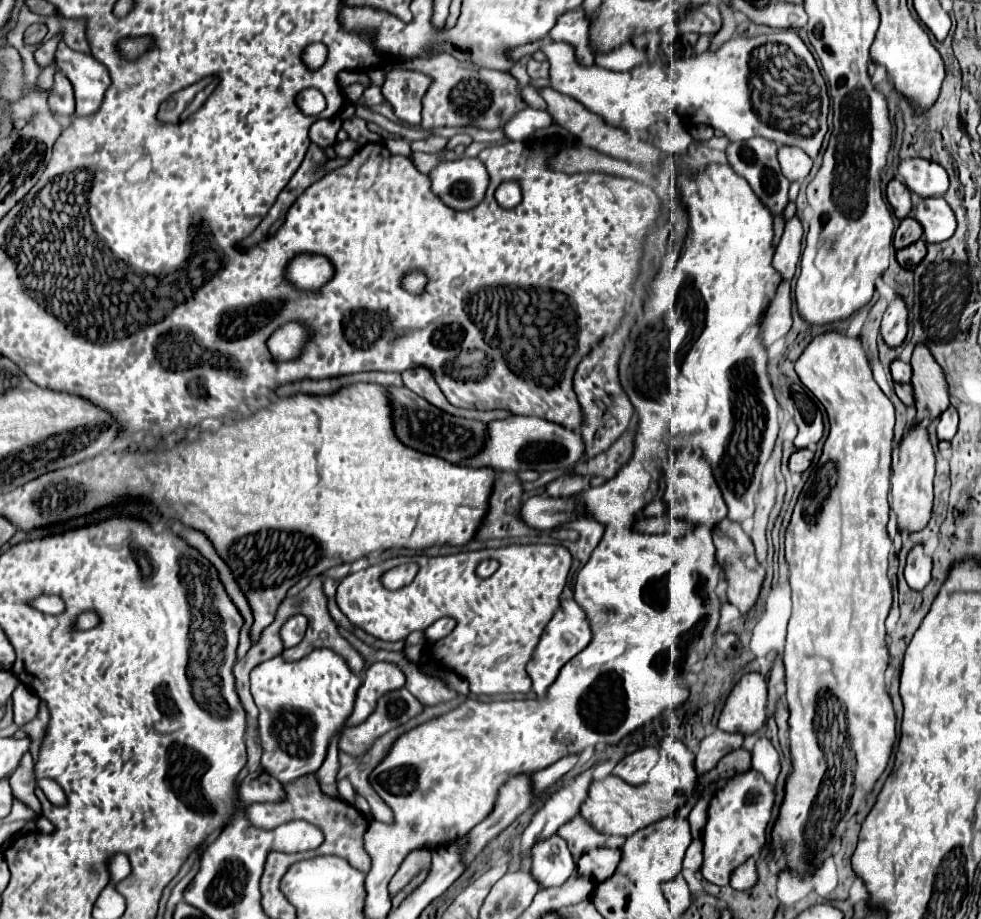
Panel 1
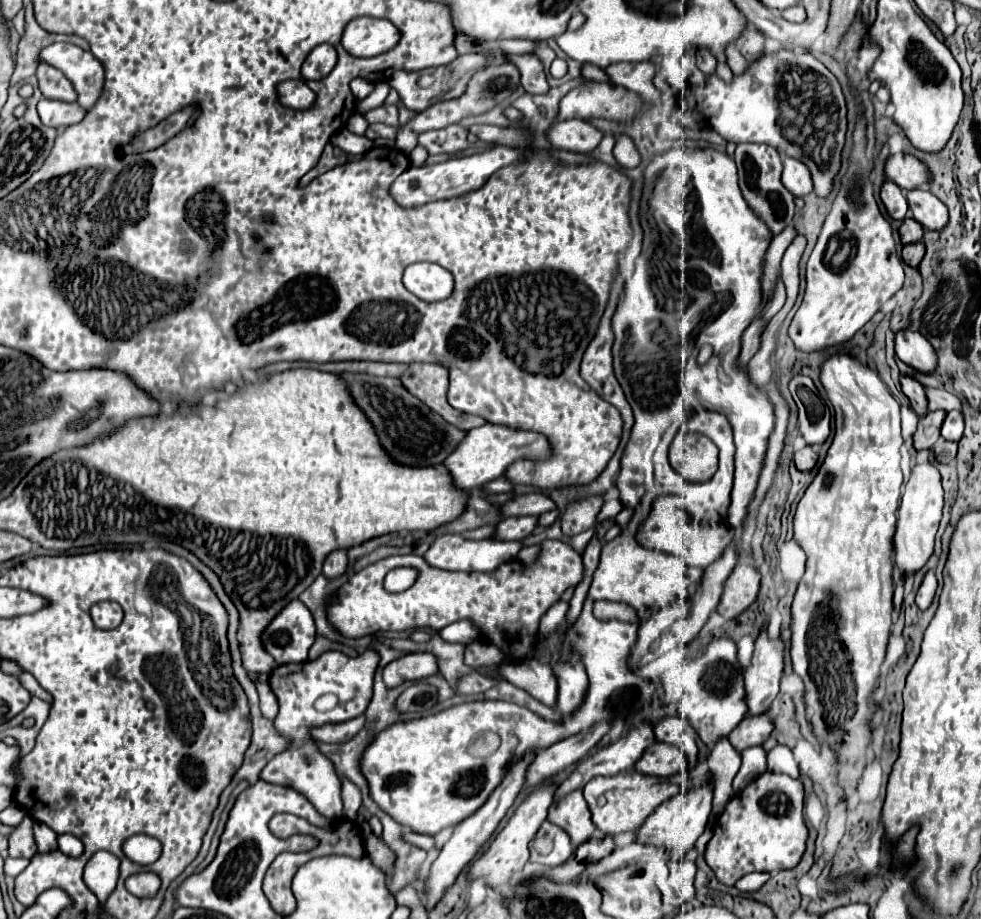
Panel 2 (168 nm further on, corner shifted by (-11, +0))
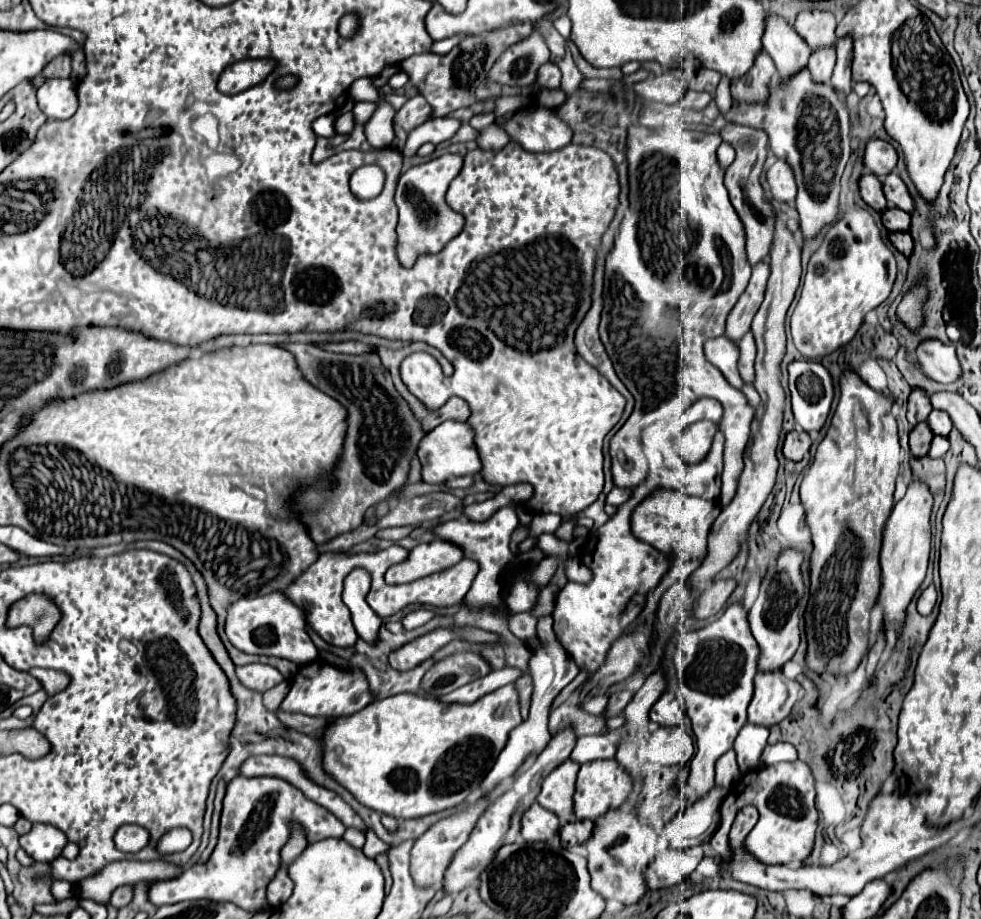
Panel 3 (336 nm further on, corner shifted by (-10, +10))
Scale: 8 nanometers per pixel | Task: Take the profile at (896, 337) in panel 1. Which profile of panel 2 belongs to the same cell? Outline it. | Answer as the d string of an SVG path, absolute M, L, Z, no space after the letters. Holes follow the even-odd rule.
M912 330L898 332L896 334L896 354L902 362L906 362L908 366L924 374L932 374L938 366L936 350L920 332L912 332Z

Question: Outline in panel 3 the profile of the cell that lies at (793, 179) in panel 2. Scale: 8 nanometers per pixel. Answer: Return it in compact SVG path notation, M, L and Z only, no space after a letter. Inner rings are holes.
M785 160L773 162L773 166L767 170L767 184L771 188L771 196L779 202L795 202L797 196L797 184L793 170L785 164Z

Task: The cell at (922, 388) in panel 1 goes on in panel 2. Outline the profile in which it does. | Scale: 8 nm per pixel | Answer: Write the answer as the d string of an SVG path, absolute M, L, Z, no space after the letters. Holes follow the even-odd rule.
M938 410L938 412L928 412L926 418L922 418L918 422L918 430L914 432L914 448L916 450L930 450L936 440L940 438L940 426L944 422L946 412Z

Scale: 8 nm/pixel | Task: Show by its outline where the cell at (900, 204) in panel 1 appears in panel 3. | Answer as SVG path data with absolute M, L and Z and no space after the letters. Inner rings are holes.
M863 174L859 180L859 188L861 188L861 198L875 210L883 212L887 208L887 200L883 194L883 184L877 180L877 176L873 174Z

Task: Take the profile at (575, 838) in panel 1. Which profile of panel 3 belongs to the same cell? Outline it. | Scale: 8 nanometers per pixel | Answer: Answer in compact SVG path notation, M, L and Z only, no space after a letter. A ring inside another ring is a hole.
M567 760L557 770L553 770L541 788L541 794L537 796L537 802L541 802L543 808L555 812L561 822L571 822L573 818L573 792L577 784L577 772L579 764Z

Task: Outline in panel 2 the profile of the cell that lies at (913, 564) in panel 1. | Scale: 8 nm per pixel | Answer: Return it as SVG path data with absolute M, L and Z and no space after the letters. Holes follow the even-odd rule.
M930 570L930 572L924 576L924 582L922 582L922 586L920 586L918 594L916 594L916 604L918 604L918 608L920 608L922 612L932 604L934 594L936 594L936 576L934 576L934 572Z

